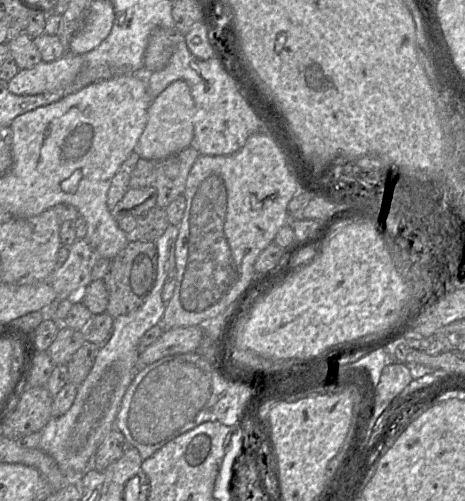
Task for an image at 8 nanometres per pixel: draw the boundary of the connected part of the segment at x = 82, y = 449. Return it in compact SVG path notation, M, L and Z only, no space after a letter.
M169 224L164 233L155 241L157 248L157 277L155 286L143 304L135 311L120 315L113 319L113 331L108 342L101 347L96 355L94 364L85 378L77 386L77 393L72 406L61 416L51 417L41 431L39 449L51 456L60 470L68 477L68 483L79 483L81 476L92 468L94 454L103 438L115 427L115 420L122 399L139 370L139 341L153 326L160 324L165 311L165 303L161 292L170 272L175 271L175 243L179 233L179 226Z

